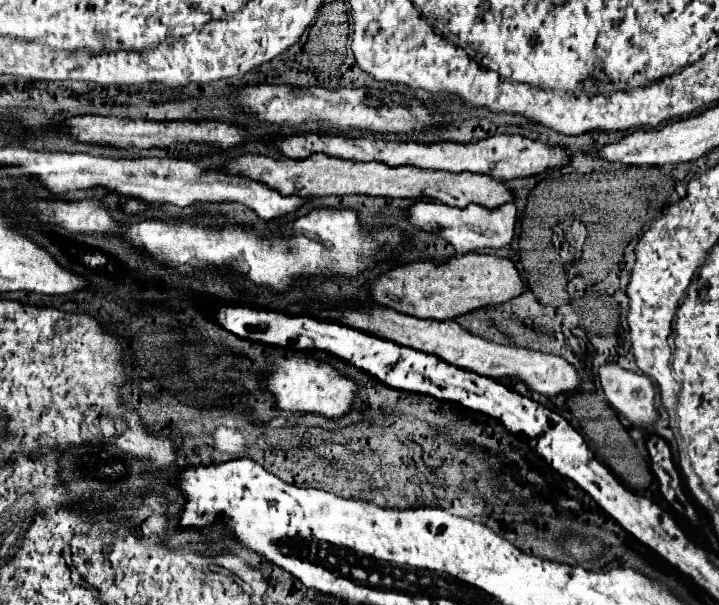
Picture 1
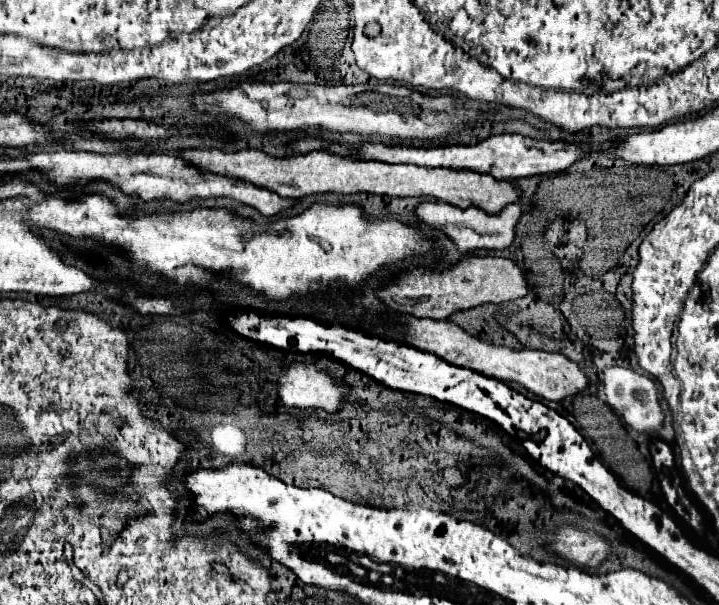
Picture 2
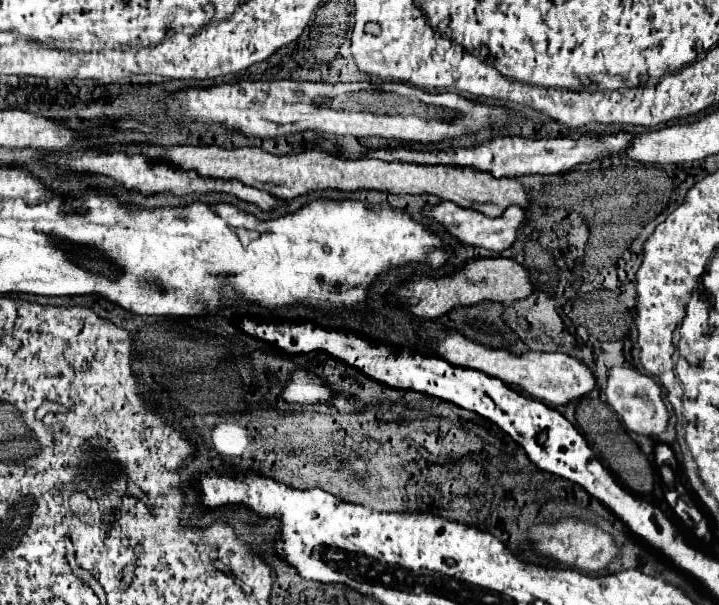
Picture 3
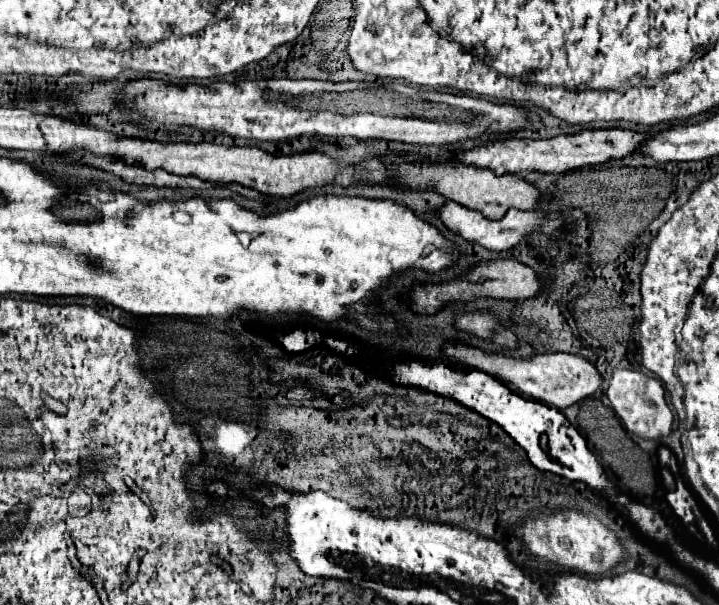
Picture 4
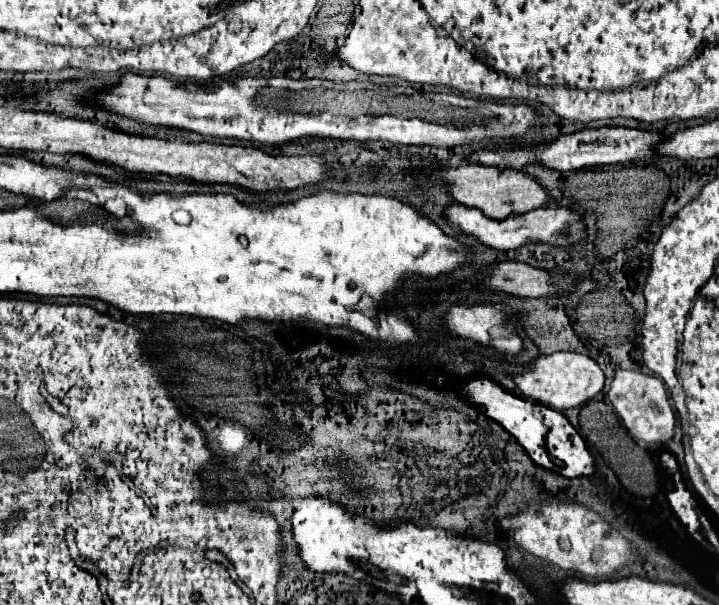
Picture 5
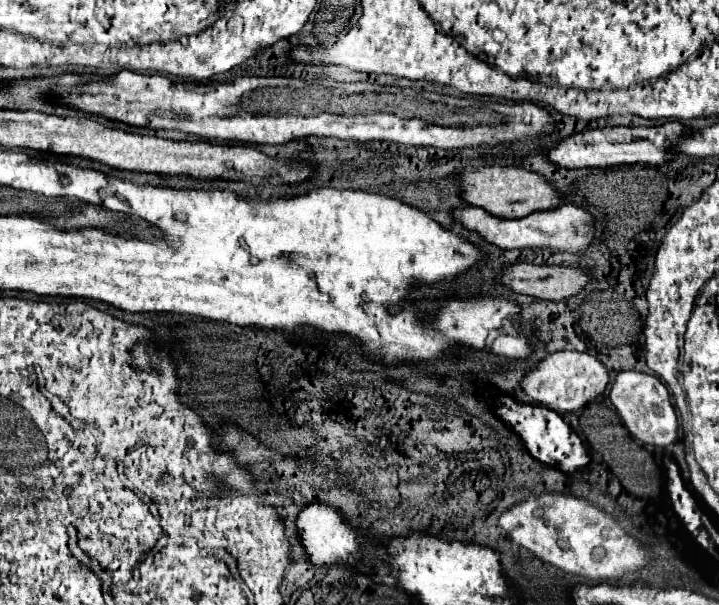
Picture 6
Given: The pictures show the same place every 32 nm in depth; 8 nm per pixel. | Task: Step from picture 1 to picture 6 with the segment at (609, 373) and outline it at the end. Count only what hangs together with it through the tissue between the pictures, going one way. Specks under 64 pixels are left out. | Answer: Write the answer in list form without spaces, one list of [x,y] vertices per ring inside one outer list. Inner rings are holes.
[[[618,372],[612,390],[610,390],[610,400],[614,408],[618,410],[624,426],[630,430],[630,434],[652,446],[668,448],[670,444],[676,442],[676,430],[678,430],[678,418],[676,412],[670,404],[670,394],[664,382],[656,376],[644,374],[644,372]]]

